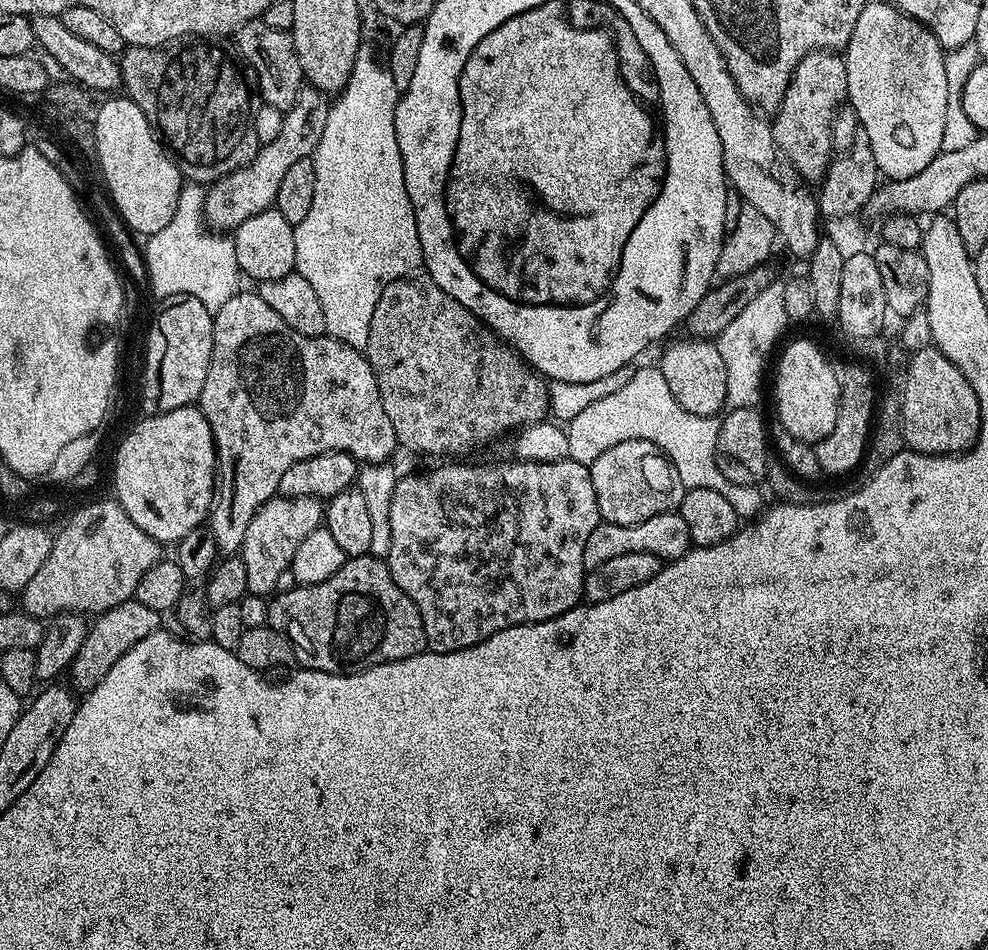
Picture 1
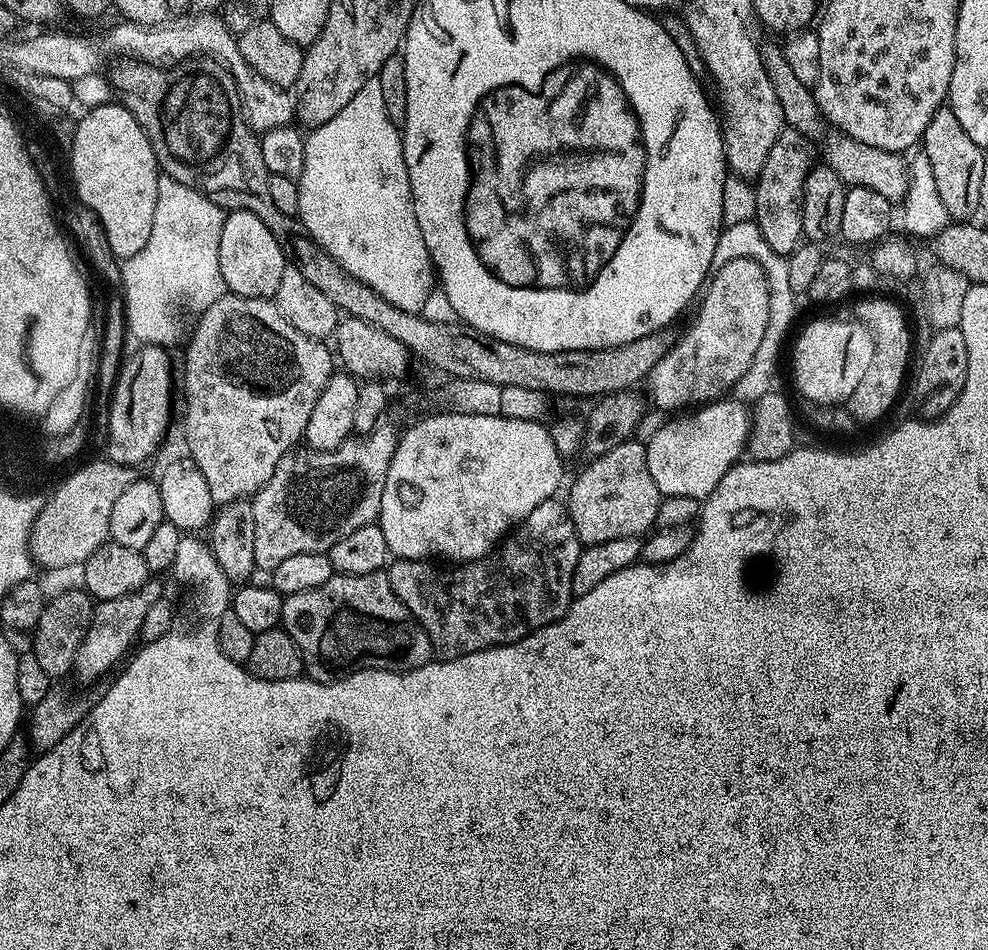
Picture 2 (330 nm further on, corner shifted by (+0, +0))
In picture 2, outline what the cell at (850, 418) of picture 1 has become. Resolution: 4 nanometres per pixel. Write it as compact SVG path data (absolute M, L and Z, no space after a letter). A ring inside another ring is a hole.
M864 296L853 306L851 315L872 332L874 342L874 358L870 362L870 370L866 370L862 382L858 382L854 394L850 394L846 402L852 417L864 425L871 420L882 419L895 406L896 399L900 396L900 387L903 384L905 387L906 377L910 372L914 348L912 352L912 332L908 329L908 320L894 301L887 300L884 296Z

